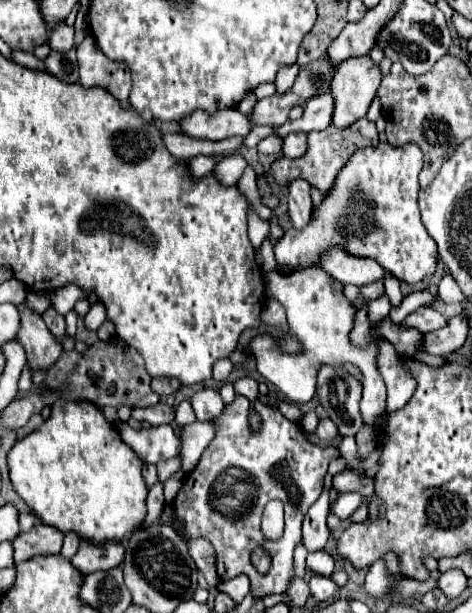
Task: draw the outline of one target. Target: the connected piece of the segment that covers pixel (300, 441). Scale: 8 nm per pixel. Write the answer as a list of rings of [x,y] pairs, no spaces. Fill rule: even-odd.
[[[242,395],[230,405],[224,405],[218,419],[212,421],[216,435],[202,453],[196,469],[184,477],[184,483],[174,499],[174,529],[184,543],[204,537],[216,551],[218,577],[230,581],[238,575],[248,575],[252,593],[264,597],[268,593],[282,593],[292,579],[292,551],[302,539],[302,519],[316,503],[324,489],[324,475],[332,459],[338,457],[336,447],[320,447],[310,443],[302,429],[286,419],[278,409],[262,401],[248,401]],[[250,407],[262,417],[262,431],[252,435],[248,429]],[[280,499],[286,513],[286,531],[280,541],[264,539],[260,531],[262,511],[268,501]],[[262,547],[270,555],[270,571],[258,573],[252,567],[252,551]]]

